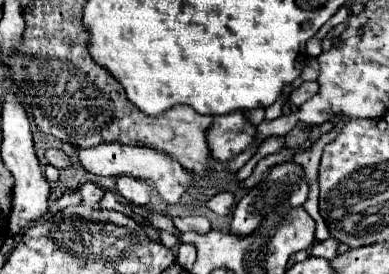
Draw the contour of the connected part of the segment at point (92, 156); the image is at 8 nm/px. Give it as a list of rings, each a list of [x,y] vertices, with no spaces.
[[[102,143],[98,147],[80,149],[78,151],[80,165],[96,175],[132,175],[140,181],[146,181],[152,189],[160,193],[160,197],[168,203],[178,203],[182,195],[194,187],[194,177],[180,165],[180,161],[172,159],[168,153],[148,149],[148,147],[132,147],[120,143]]]

